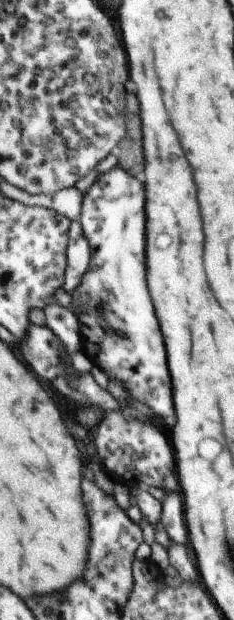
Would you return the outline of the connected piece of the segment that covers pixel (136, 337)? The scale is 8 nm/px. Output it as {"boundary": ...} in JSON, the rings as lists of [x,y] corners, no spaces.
{"boundary":[[[118,165],[100,174],[98,180],[84,194],[79,223],[83,235],[91,245],[89,269],[81,283],[72,291],[73,309],[80,321],[82,352],[90,361],[107,374],[108,381],[119,381],[131,393],[133,399],[145,403],[159,417],[173,415],[173,389],[165,359],[163,335],[155,317],[149,285],[145,283],[145,191],[143,185],[133,179],[133,174]]]}

